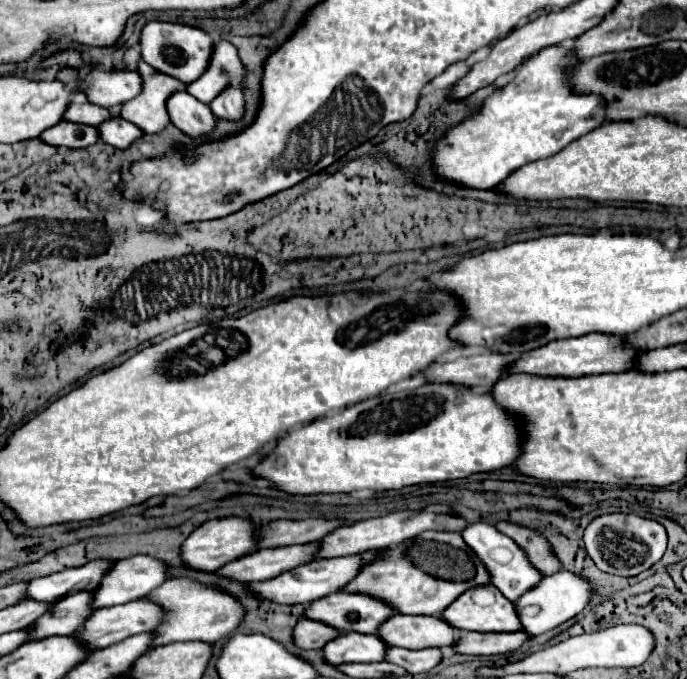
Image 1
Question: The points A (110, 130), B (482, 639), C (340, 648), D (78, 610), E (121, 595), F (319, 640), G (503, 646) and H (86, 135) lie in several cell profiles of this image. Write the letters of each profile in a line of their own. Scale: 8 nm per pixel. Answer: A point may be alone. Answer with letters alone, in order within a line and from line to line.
A
B G
C
D
E
F
H

